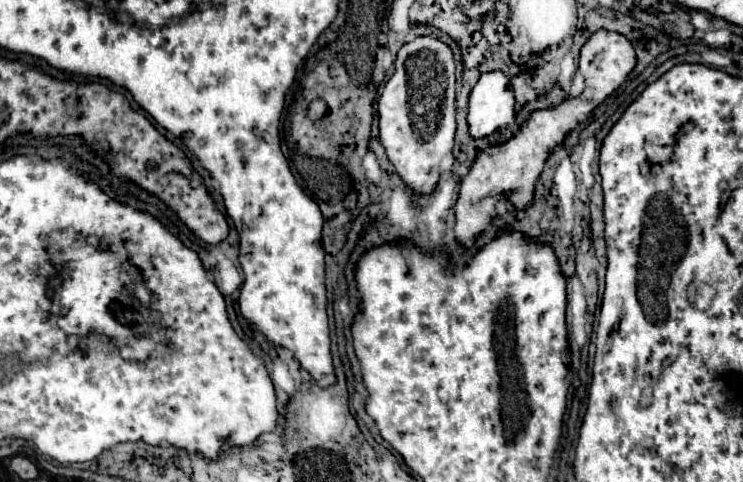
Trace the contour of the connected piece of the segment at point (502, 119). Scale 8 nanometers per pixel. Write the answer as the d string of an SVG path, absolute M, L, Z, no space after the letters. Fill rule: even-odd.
M490 71L480 77L470 93L468 135L470 139L490 137L510 127L516 119L514 93L510 79L502 71Z

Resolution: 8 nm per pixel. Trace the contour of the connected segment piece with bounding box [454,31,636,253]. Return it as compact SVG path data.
M596 31L580 51L580 73L586 79L584 93L576 99L566 99L558 107L546 111L534 111L530 121L508 143L490 147L476 157L470 173L460 181L460 195L454 207L456 211L454 235L460 253L464 253L498 215L496 205L500 199L508 199L514 209L526 209L532 205L534 185L552 149L558 147L572 129L576 129L582 117L590 117L592 111L600 103L604 103L604 99L610 97L628 79L634 67L636 67L636 53L632 43L624 35L614 31Z

